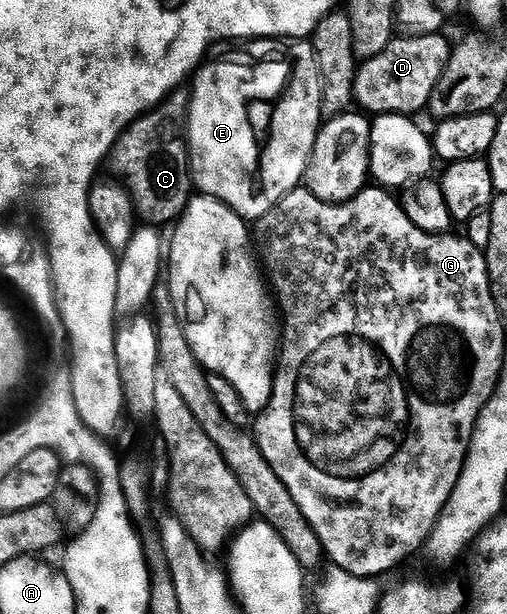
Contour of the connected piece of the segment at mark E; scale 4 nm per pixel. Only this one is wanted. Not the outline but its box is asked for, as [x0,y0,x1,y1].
[187,61,278,221]

